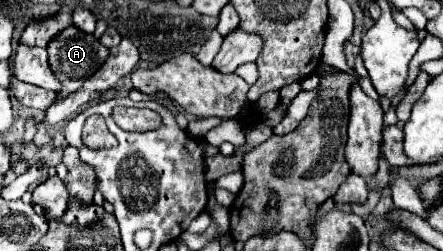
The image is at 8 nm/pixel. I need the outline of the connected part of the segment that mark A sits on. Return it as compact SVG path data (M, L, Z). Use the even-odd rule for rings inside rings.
M73 23L61 33L57 33L53 41L49 41L47 53L49 53L49 65L55 77L61 81L61 93L57 93L57 101L63 101L69 93L81 89L85 79L105 63L105 57L109 57L109 49L103 47L95 35L81 33L81 29L77 29Z

